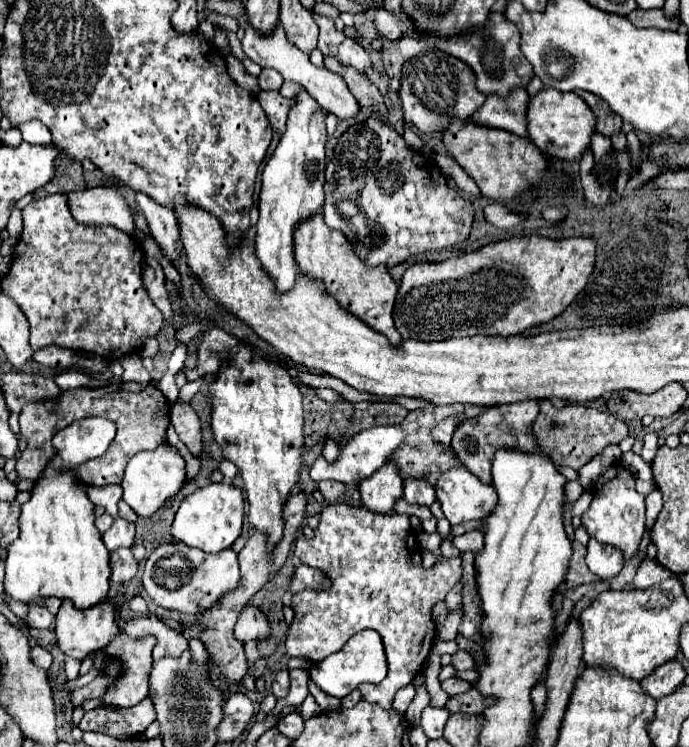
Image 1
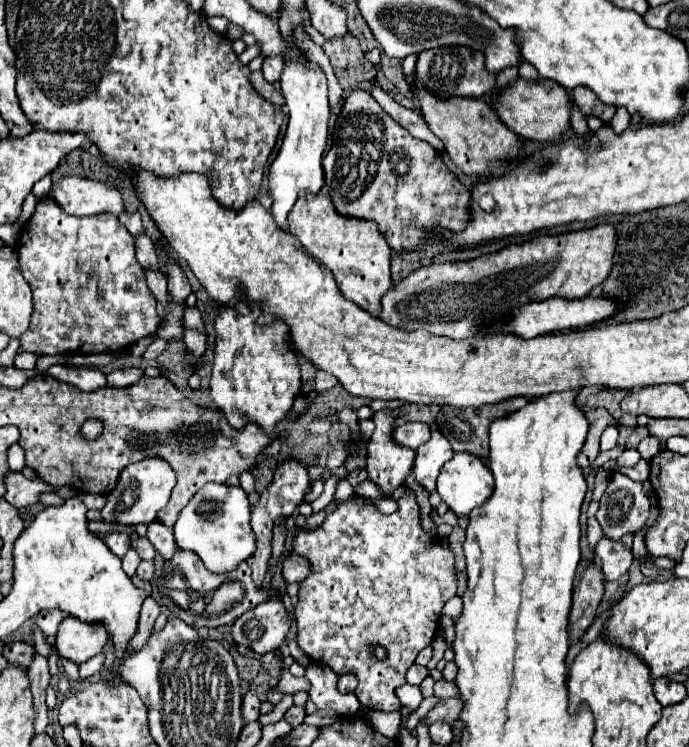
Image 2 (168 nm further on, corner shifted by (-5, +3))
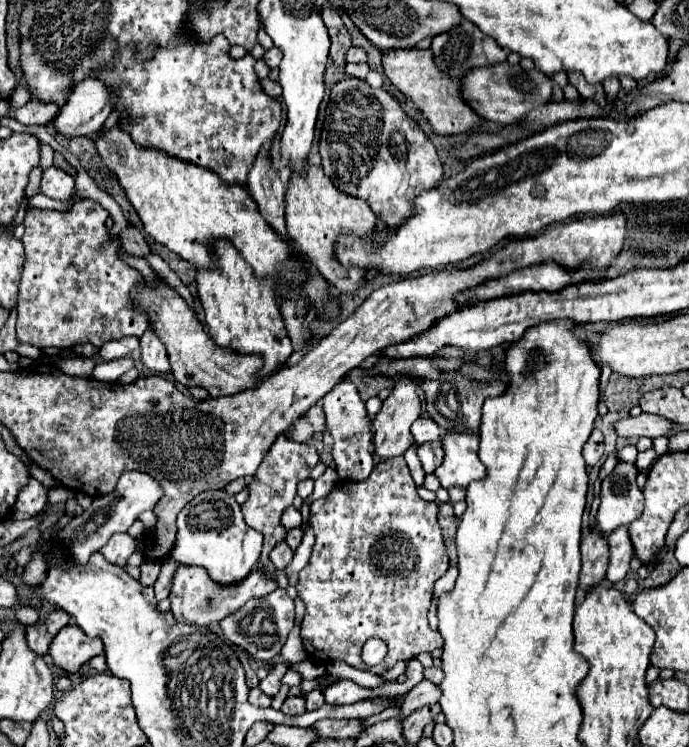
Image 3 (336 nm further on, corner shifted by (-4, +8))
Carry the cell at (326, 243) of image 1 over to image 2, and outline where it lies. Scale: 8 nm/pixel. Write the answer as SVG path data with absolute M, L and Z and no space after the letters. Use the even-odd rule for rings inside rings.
M303 195L299 203L291 209L287 231L295 235L301 245L315 257L319 263L327 265L343 293L345 299L357 303L361 309L379 317L381 313L381 297L393 287L389 261L391 261L391 247L377 231L375 223L359 221L359 219L345 219L339 215L331 203L331 197L321 195Z

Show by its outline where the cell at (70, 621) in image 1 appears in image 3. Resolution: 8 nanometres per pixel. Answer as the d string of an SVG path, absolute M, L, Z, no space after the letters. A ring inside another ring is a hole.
M76 626L62 628L50 644L52 662L66 674L76 674L82 664L102 654L102 642L98 638L86 638Z

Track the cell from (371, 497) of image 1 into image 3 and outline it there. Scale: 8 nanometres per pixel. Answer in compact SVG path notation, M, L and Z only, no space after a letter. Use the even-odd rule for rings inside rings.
M404 376L404 378L398 378L396 380L396 386L394 390L390 392L390 396L384 400L382 404L382 410L376 414L376 418L372 420L372 428L374 428L374 446L376 446L376 454L380 454L382 458L394 458L394 456L400 456L404 454L410 444L414 442L412 440L412 434L410 434L410 426L412 422L420 416L420 398L416 394L418 390L418 384Z

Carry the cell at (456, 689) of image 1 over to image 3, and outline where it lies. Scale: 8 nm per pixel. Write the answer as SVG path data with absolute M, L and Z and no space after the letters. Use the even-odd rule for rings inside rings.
M422 680L420 684L416 684L406 696L404 702L398 706L400 710L400 720L404 720L406 716L410 716L414 710L428 706L428 704L436 704L440 698L440 690L436 684L432 684L430 680Z

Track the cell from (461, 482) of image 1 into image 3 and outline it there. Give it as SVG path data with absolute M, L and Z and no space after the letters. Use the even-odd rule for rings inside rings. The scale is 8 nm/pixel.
M444 430L442 448L444 462L434 472L440 478L442 488L466 488L472 480L486 476L484 464L478 460L478 434L470 434L470 430Z

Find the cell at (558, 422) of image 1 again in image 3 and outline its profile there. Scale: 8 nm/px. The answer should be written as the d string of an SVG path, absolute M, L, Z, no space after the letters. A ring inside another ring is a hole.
M598 428L592 430L592 436L588 438L588 442L584 444L584 460L588 466L594 466L604 454L604 440L602 440L602 432Z

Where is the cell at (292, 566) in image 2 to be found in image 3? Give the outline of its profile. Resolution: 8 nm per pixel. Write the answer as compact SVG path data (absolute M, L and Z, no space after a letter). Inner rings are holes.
M280 542L278 546L274 546L274 550L270 552L268 558L272 560L272 564L276 568L286 568L292 562L292 556L294 556L294 552L290 550L290 546L286 542Z

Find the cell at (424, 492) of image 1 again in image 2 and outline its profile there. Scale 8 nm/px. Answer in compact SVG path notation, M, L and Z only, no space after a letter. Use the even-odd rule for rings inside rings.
M433 429L431 439L427 443L423 443L423 447L417 449L417 457L415 457L415 463L413 463L413 475L415 475L417 483L423 489L427 489L429 493L437 491L435 481L437 481L439 469L451 457L453 457L451 443L443 437L443 433L439 429Z

